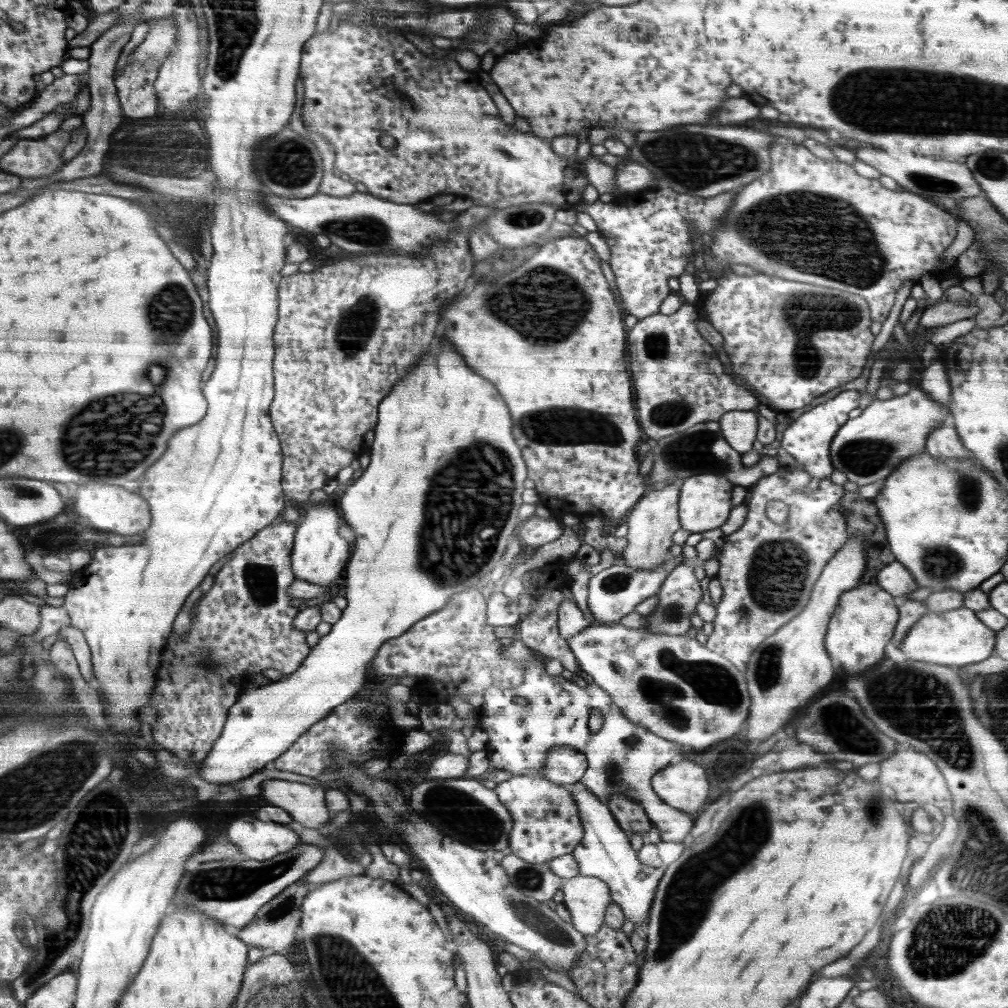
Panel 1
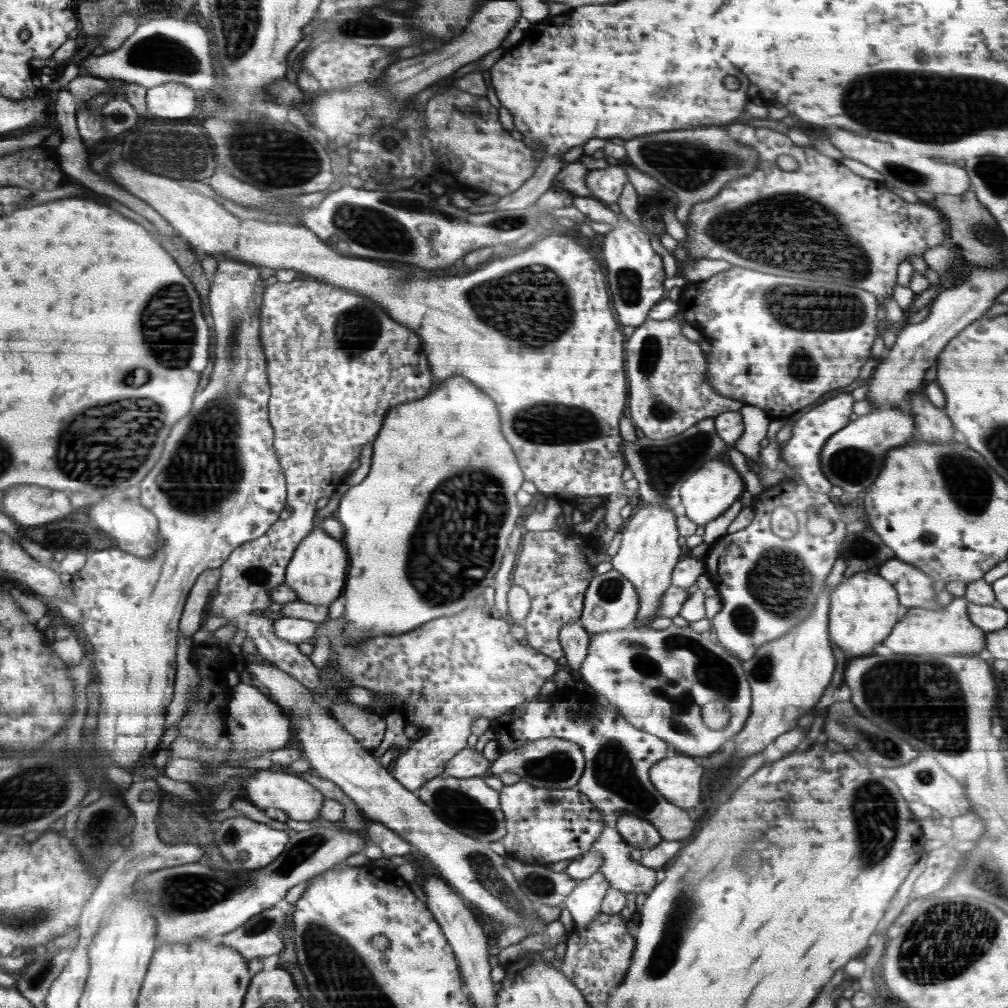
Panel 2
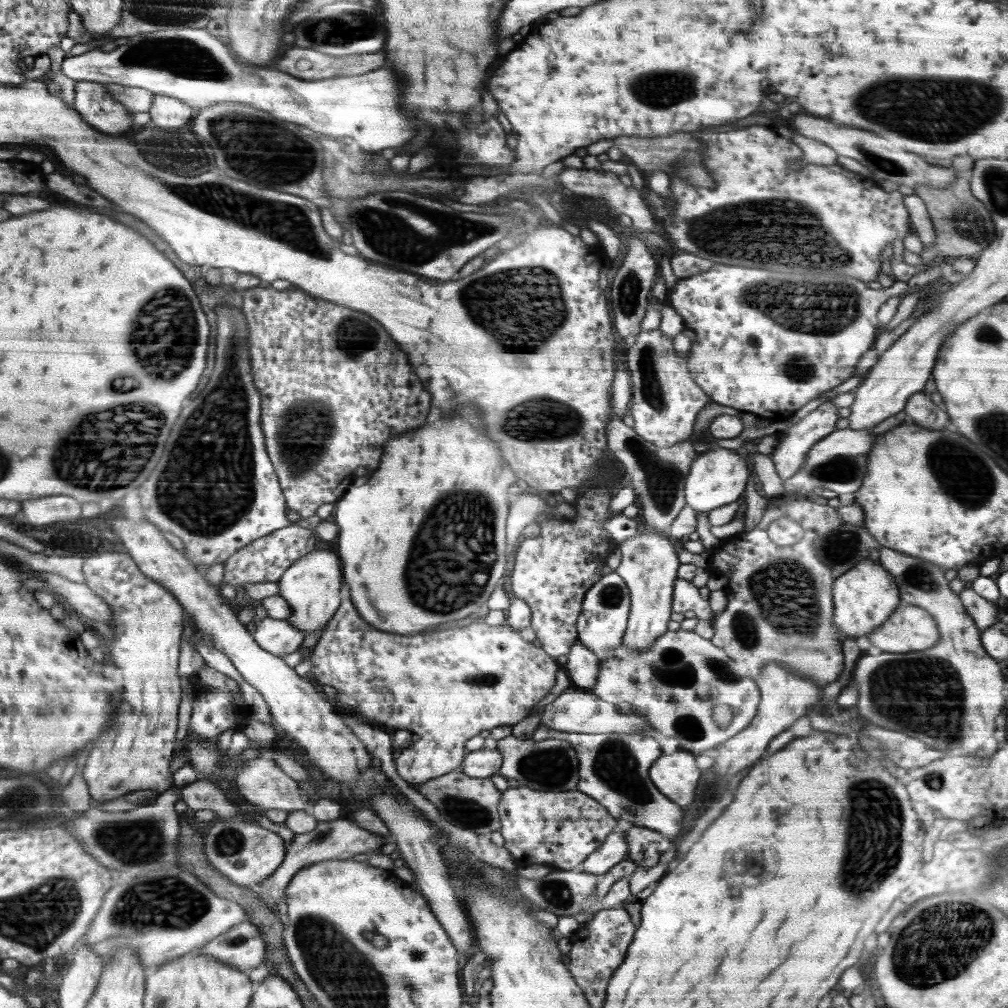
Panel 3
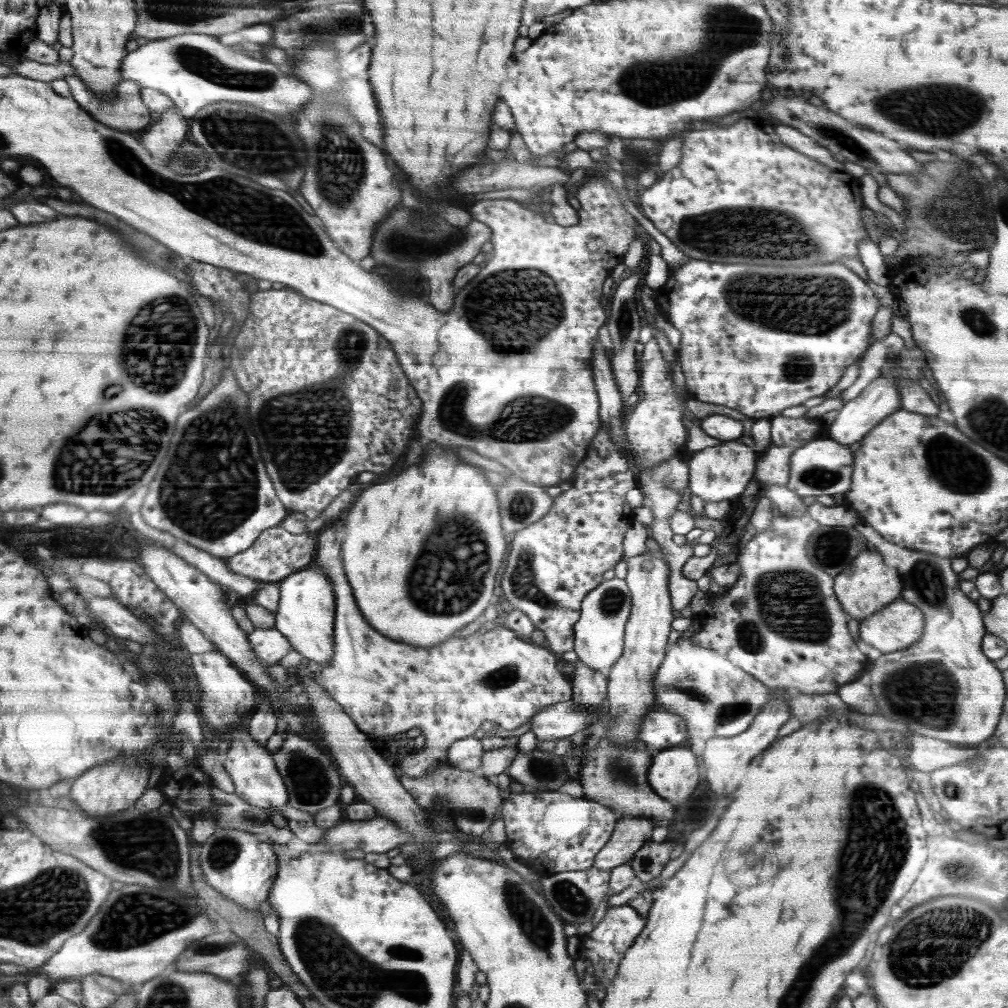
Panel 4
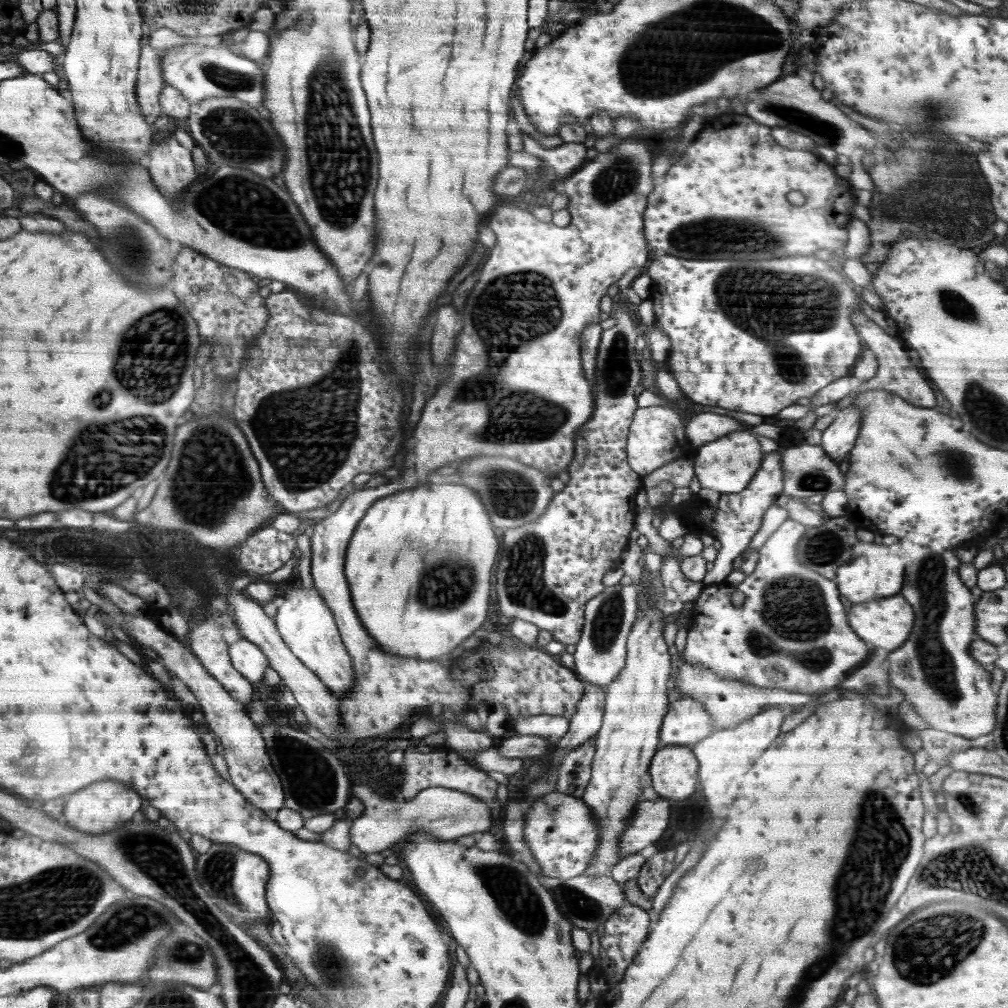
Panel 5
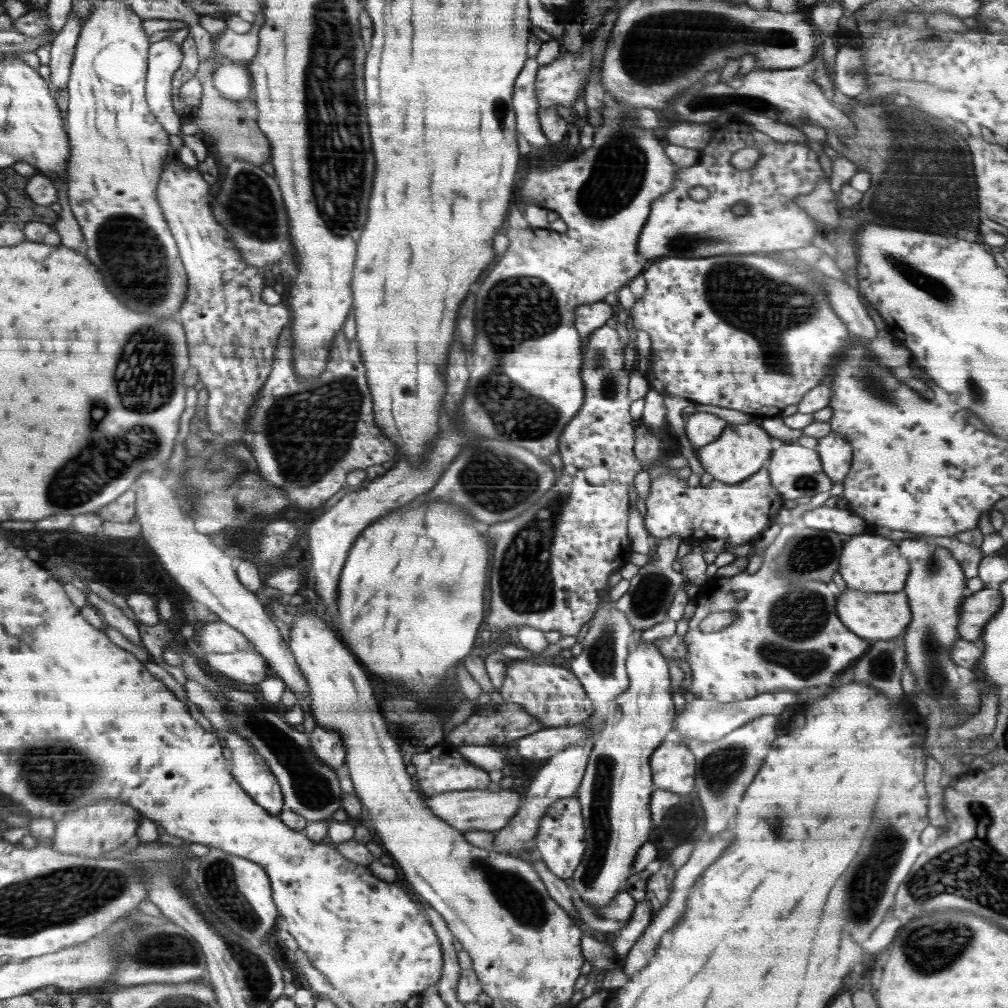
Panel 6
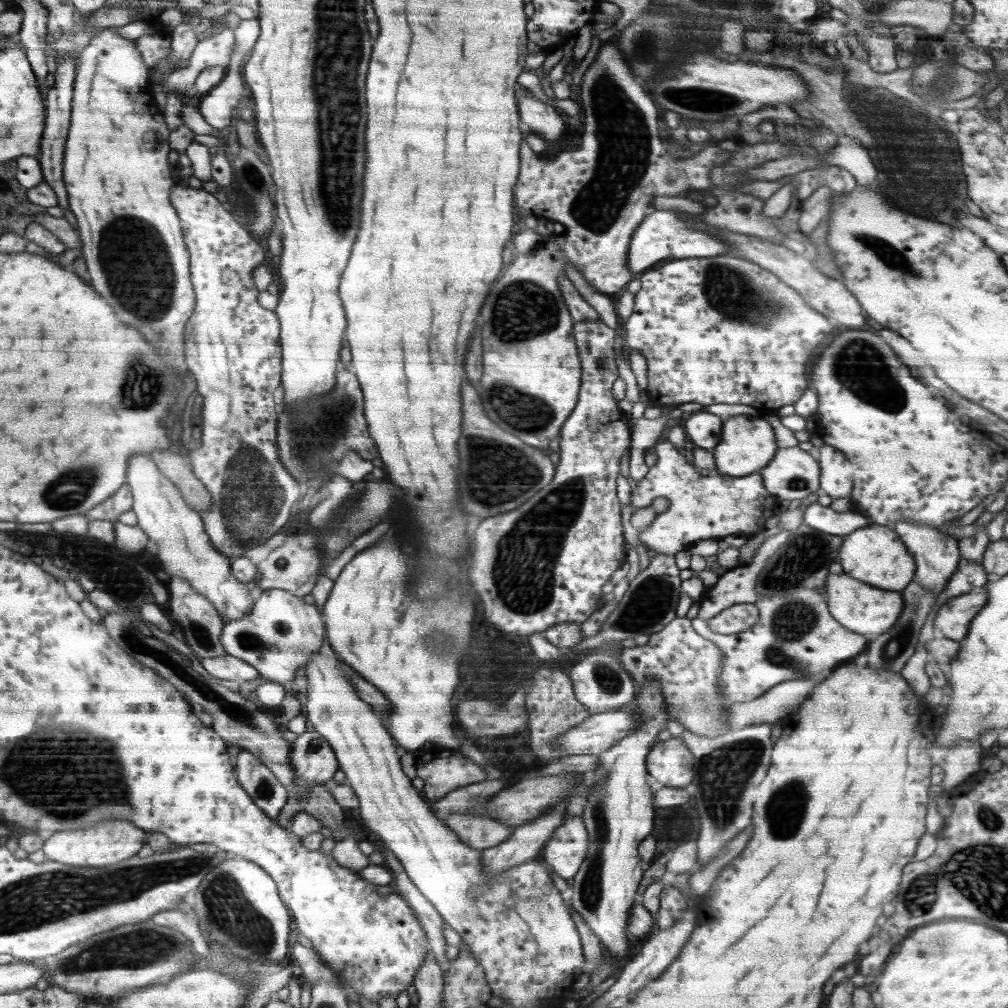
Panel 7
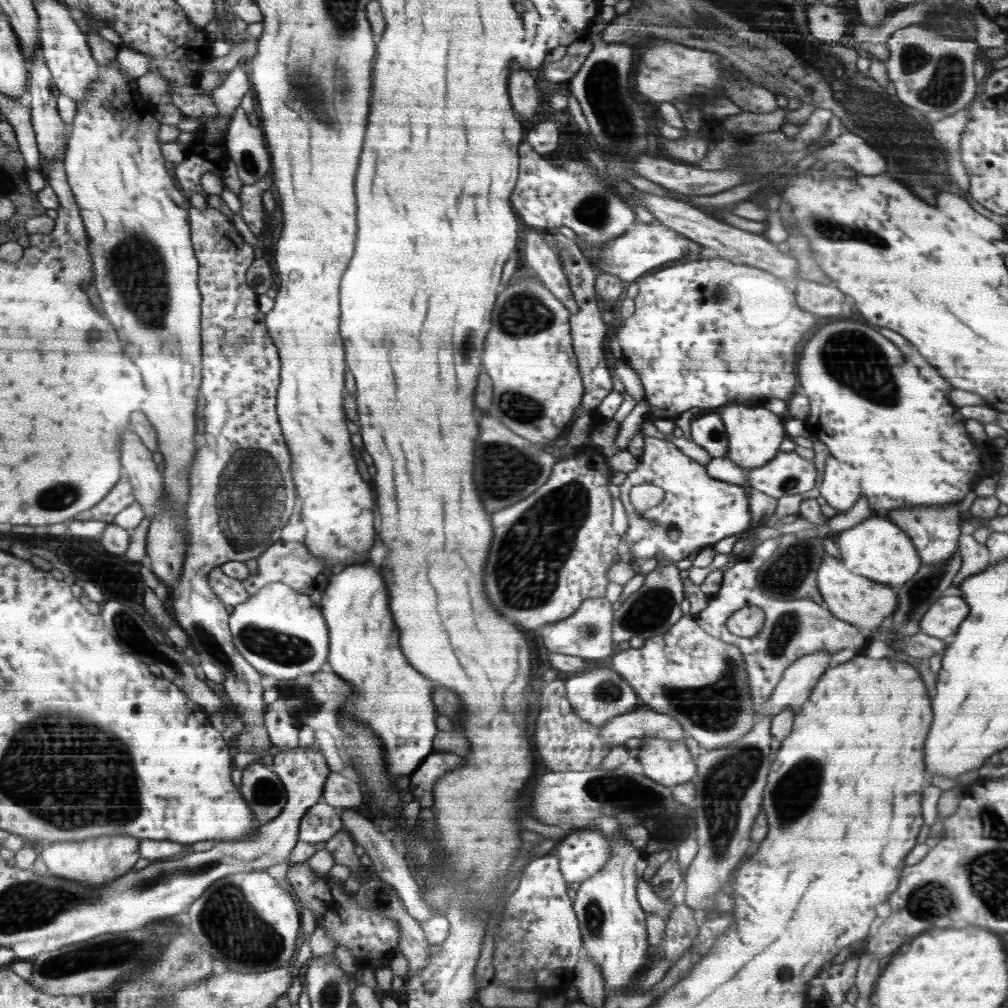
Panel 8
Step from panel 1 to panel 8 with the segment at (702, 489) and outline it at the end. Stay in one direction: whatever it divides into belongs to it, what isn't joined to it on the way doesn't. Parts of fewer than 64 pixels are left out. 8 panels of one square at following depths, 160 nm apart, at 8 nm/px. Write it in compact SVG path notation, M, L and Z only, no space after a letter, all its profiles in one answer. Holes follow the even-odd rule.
M736 404L726 406L722 410L724 422L728 422L728 434L732 438L732 446L728 446L728 458L736 462L742 468L758 469L768 461L778 456L780 444L784 440L784 422L782 416L776 416L766 408L760 406L748 406L748 404Z

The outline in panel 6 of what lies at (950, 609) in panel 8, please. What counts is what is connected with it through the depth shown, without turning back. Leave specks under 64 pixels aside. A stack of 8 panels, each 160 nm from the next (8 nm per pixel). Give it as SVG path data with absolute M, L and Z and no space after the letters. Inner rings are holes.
M994 583L985 584L983 590L967 596L960 612L960 638L979 644L984 627L995 617L1002 605L1000 588Z

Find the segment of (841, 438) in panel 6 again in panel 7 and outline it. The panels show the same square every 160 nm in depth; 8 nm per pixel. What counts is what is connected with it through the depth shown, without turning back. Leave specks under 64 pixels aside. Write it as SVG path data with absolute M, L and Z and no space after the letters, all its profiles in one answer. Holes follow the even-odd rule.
M830 445L822 446L817 453L822 467L821 492L833 499L850 497L854 489L854 464Z

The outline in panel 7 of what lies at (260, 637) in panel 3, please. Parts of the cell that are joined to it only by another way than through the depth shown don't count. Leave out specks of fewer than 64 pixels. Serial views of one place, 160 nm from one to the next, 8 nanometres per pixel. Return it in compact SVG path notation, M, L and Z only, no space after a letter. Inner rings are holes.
M228 654L218 658L201 657L201 664L208 674L222 680L235 680L242 683L259 677L259 672L254 665Z

